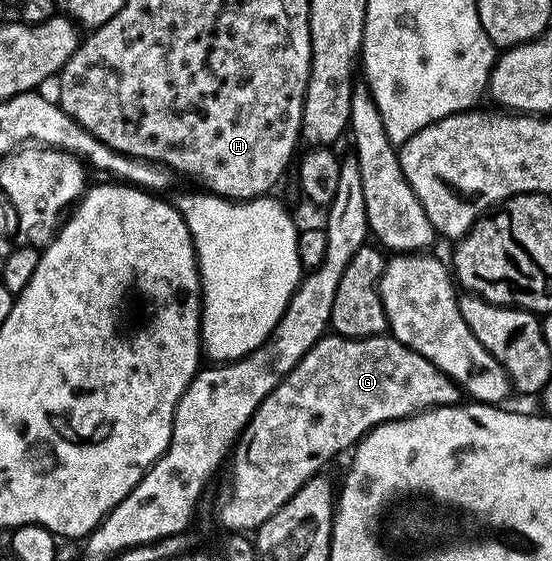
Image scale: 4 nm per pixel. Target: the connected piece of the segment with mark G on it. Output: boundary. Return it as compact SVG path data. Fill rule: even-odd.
M326 335L315 343L315 347L311 347L311 351L307 351L307 355L303 355L303 359L296 365L285 378L276 385L272 391L263 399L263 403L259 403L259 407L253 413L253 417L249 420L248 426L241 431L235 448L231 453L231 462L233 461L233 478L229 481L229 490L225 493L225 498L221 501L221 506L217 509L217 517L221 520L221 525L225 531L232 531L234 534L244 534L246 531L256 531L263 522L271 519L271 515L275 515L275 511L279 511L279 507L283 507L283 503L287 503L295 495L295 491L299 491L303 486L315 476L322 472L321 469L328 463L332 457L337 457L341 452L352 450L357 442L370 433L377 425L382 425L388 421L398 421L404 417L414 417L417 413L425 413L428 409L438 409L439 407L447 407L448 405L460 405L463 401L461 386L452 381L446 373L439 371L439 367L435 367L435 363L431 363L431 359L427 359L423 355L419 355L415 351L411 351L403 343L396 341L391 335L382 335L380 337L342 337L340 335Z

